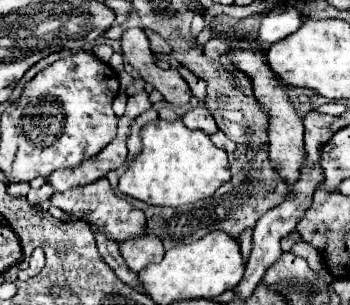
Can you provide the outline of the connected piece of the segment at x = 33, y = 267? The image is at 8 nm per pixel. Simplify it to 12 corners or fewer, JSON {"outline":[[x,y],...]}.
{"outline":[[36,248],[28,266],[18,274],[20,280],[36,276],[44,268],[44,252]]}

